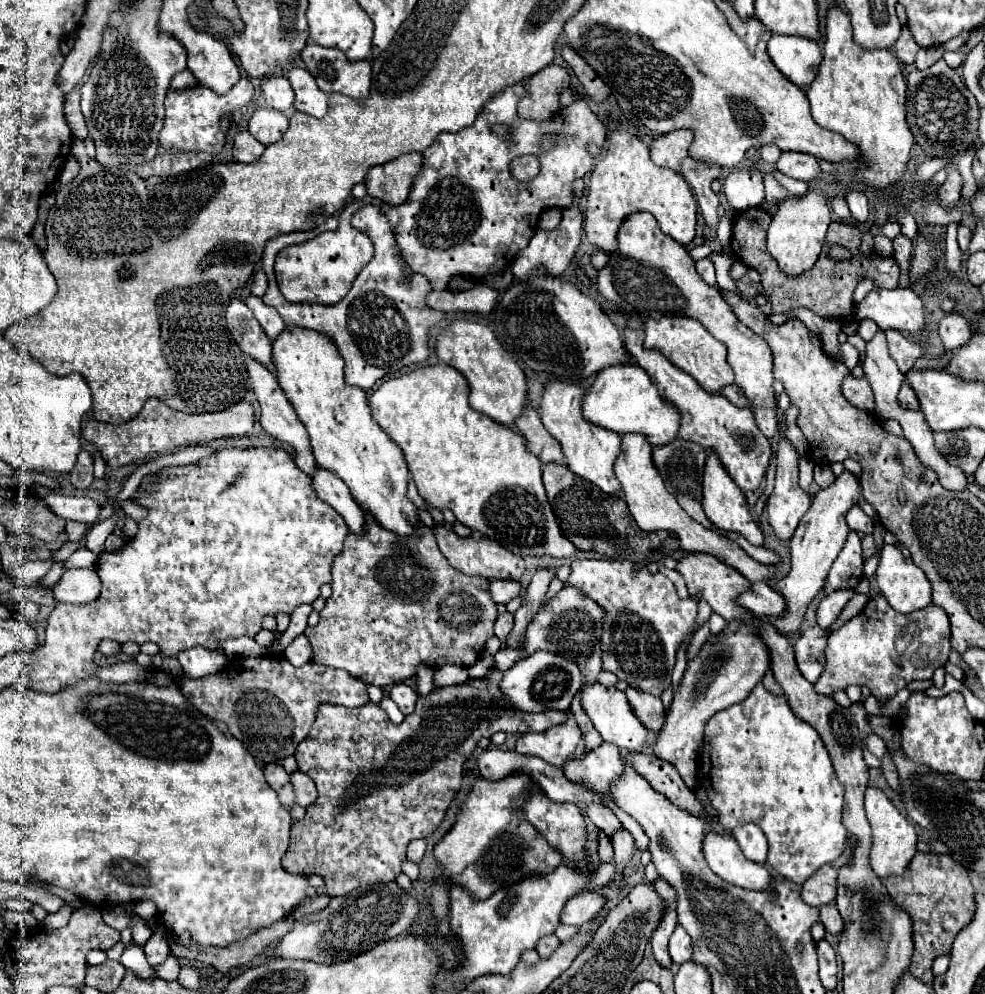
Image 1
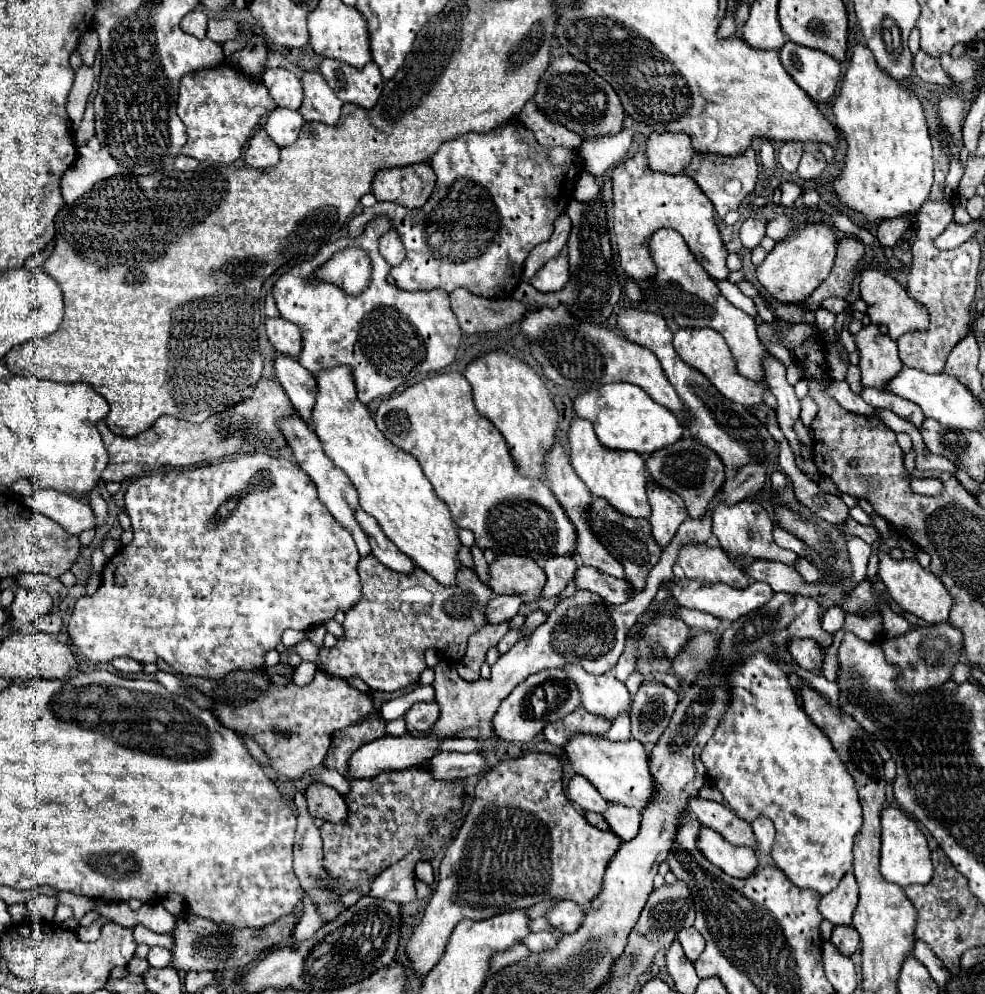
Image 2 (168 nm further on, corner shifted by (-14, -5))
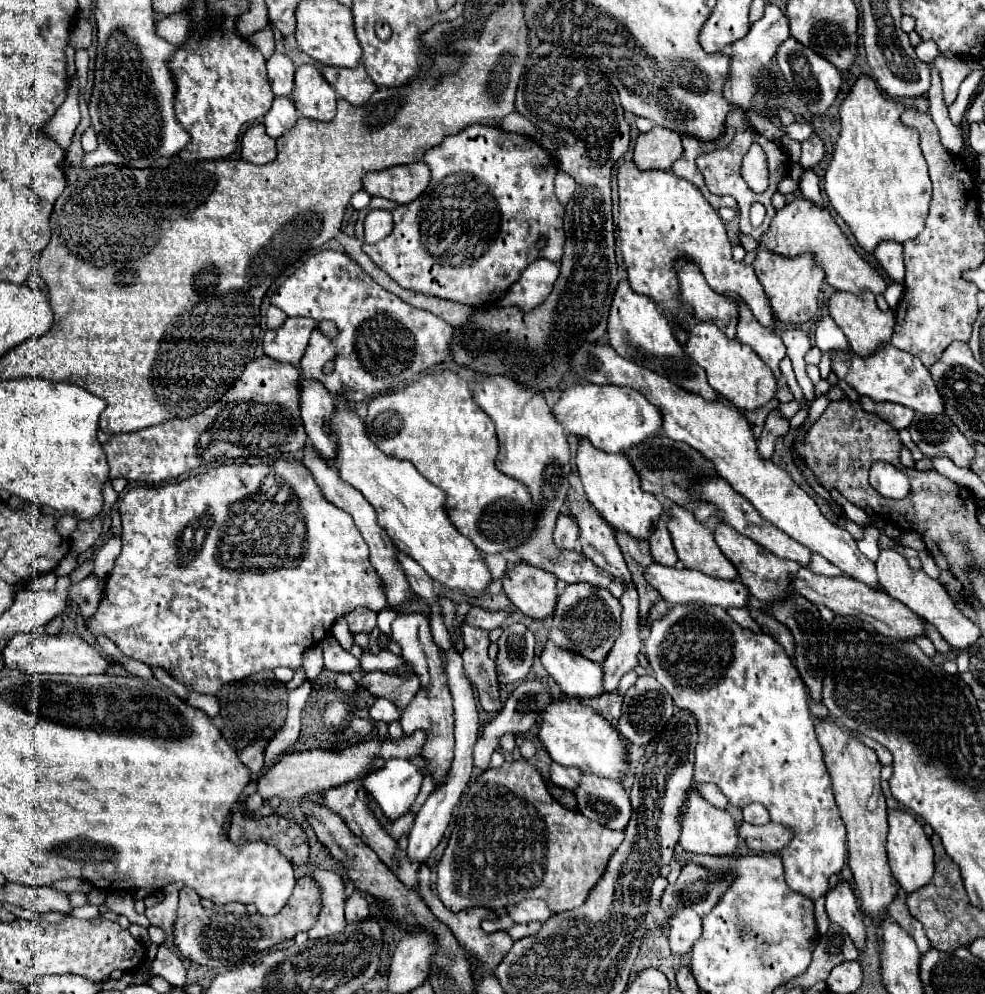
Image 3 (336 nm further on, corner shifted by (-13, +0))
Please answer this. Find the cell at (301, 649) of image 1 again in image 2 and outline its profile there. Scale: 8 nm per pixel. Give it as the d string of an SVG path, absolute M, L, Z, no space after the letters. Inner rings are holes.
M303 660L303 662L295 668L295 672L293 672L293 682L295 682L295 684L299 684L299 686L303 686L303 684L311 682L311 678L313 678L315 670L317 670L317 666L315 666L313 662Z

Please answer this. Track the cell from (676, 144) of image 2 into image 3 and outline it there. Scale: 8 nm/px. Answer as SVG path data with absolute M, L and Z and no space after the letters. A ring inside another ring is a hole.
M654 127L648 133L640 133L634 145L634 163L638 169L670 169L670 165L682 157L682 141L674 131Z

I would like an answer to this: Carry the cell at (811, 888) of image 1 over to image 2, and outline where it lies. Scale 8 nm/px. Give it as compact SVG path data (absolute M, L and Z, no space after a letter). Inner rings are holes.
M845 874L835 890L821 896L819 912L833 924L851 926L851 916L857 906L857 886L853 874Z

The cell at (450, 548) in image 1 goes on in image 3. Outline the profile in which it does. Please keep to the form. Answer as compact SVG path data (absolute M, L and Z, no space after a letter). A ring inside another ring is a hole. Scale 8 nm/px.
M516 563L504 577L504 593L524 615L532 619L550 619L558 601L556 577L544 569Z

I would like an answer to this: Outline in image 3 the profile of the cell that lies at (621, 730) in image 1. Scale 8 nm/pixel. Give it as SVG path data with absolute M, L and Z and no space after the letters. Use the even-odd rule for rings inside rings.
M546 641L540 653L546 673L558 683L562 693L572 697L596 697L602 693L602 667L580 653Z

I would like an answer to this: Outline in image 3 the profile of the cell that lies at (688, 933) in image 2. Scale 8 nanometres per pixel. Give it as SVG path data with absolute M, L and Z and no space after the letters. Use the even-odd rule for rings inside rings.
M682 907L676 909L670 917L670 949L676 955L684 955L692 949L694 941L700 937L702 933L702 925L700 925L700 917L698 913L694 913L694 909L690 907Z

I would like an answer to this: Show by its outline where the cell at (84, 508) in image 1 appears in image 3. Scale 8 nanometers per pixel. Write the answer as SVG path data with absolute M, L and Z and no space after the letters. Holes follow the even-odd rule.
M66 515L66 517L60 517L60 519L58 519L58 523L56 523L56 531L58 531L62 537L70 537L70 535L74 533L76 525L78 525L78 519Z

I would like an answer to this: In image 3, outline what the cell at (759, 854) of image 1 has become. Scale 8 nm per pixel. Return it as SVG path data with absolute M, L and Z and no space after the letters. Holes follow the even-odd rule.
M750 803L744 807L744 821L750 825L766 825L770 821L768 811L760 803Z

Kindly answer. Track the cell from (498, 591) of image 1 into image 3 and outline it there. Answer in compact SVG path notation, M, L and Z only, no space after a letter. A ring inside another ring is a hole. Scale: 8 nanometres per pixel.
M472 607L466 613L464 623L478 627L482 631L492 631L492 629L500 627L508 619L508 615L510 613L506 613L506 611L486 611L486 609L480 609L480 607Z

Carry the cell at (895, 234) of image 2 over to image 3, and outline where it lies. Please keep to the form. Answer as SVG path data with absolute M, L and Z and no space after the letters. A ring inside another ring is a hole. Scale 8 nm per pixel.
M888 241L888 243L880 243L878 249L874 251L876 259L880 261L880 265L884 267L884 271L888 273L888 277L894 283L904 283L904 261L902 261L902 245Z

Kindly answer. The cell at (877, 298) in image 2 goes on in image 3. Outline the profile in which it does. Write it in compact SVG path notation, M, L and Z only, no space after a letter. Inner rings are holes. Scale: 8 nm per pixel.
M794 199L790 201L784 209L780 209L772 223L770 229L758 239L758 249L752 253L746 253L744 263L754 263L756 253L758 251L772 251L778 253L782 257L800 257L810 253L814 257L814 261L818 263L818 267L822 267L824 275L826 275L826 283L834 289L840 291L850 291L850 293L862 293L864 289L872 291L874 295L884 293L884 287L888 284L880 275L878 271L868 265L848 243L848 239L844 237L844 233L840 231L840 227L836 225L836 221L832 219L828 209L820 209L816 207L812 201L808 199Z

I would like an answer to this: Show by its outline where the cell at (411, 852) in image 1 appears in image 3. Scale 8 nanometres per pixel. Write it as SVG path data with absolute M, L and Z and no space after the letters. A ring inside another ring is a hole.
M422 865L420 867L420 873L418 873L418 877L420 877L420 885L422 885L422 895L424 895L424 901L428 903L428 907L430 907L430 911L444 923L444 925L448 925L450 929L452 929L452 933L456 935L456 939L466 947L466 951L470 951L478 961L482 961L482 965L484 967L488 967L488 969L496 969L498 967L498 963L502 961L502 957L508 953L508 949L510 949L510 945L514 943L504 931L498 931L498 933L486 933L482 931L482 927L480 927L480 922L482 918L485 918L485 914L497 914L492 910L486 910L483 907L472 907L466 909L466 911L460 911L460 913L450 913L444 905L442 905L442 901L438 901L438 897L428 889L428 885L430 885L430 869L426 867L426 865Z

